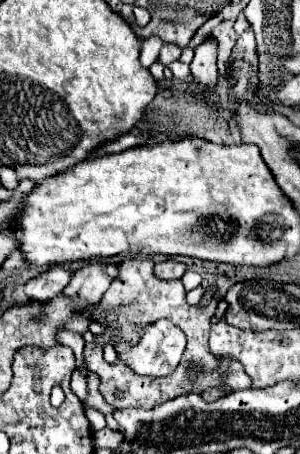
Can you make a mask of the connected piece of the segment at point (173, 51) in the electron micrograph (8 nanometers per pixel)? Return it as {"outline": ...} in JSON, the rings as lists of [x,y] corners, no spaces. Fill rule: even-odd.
{"outline":[[[163,44],[161,54],[159,54],[159,62],[167,64],[173,60],[179,60],[179,56],[181,56],[181,48],[177,44]]]}

